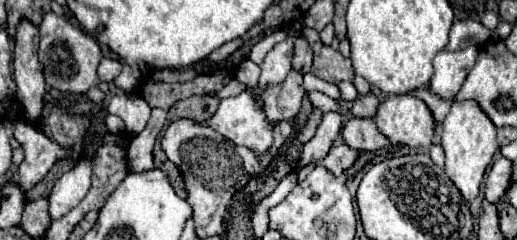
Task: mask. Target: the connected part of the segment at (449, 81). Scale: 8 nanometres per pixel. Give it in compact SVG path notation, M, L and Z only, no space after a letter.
M467 45L461 51L439 51L433 59L435 73L431 77L431 91L447 101L453 101L453 97L459 93L467 73L475 65L477 59L477 47Z

